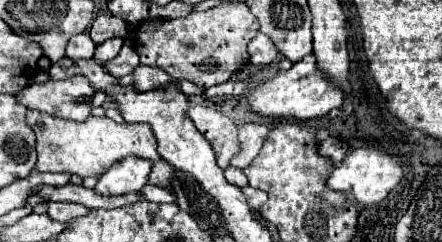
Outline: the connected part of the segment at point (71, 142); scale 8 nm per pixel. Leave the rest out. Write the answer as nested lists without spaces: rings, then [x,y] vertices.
[[[28,111],[26,113],[26,123],[36,135],[36,171],[52,171],[52,173],[76,173],[80,177],[92,177],[92,175],[102,175],[108,171],[114,163],[124,159],[126,155],[136,155],[150,159],[154,163],[154,169],[150,173],[150,183],[170,189],[170,179],[174,169],[158,155],[156,151],[156,139],[146,123],[114,123],[108,117],[88,117],[84,123],[74,123],[66,121],[42,111]]]

